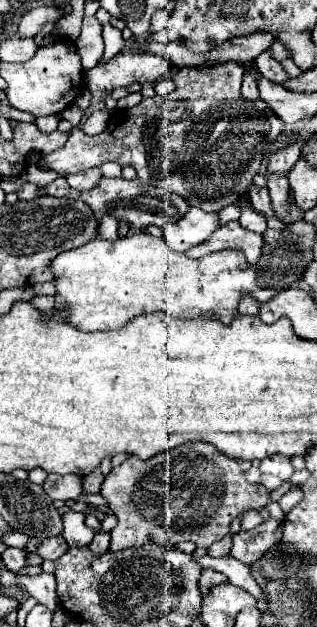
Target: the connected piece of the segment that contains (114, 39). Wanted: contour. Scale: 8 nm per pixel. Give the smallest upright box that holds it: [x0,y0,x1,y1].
[99,25,126,64]

